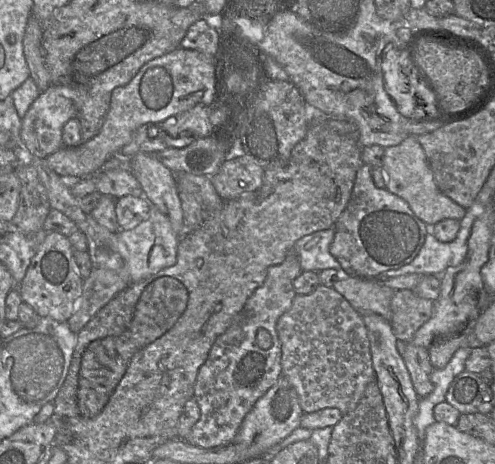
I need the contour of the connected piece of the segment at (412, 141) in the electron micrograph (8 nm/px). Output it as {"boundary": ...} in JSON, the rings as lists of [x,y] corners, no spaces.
{"boundary":[[[409,135],[400,144],[385,148],[382,168],[387,177],[386,189],[405,200],[414,214],[428,226],[444,219],[461,221],[464,217],[466,209],[438,189],[417,136]]]}

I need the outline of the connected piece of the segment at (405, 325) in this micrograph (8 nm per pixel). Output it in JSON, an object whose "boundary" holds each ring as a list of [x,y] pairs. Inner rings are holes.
{"boundary":[[[411,289],[394,293],[391,303],[391,325],[396,338],[409,342],[434,311],[434,301],[418,296]]]}

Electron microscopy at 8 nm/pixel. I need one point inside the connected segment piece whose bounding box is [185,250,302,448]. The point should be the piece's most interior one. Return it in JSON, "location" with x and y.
{"location":[238,372]}

